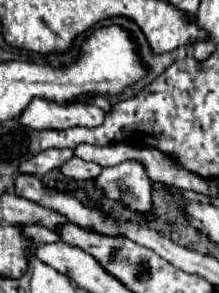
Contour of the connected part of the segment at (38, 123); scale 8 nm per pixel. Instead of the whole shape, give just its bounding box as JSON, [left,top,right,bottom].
[18,98,104,130]

